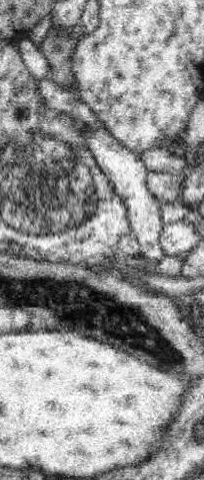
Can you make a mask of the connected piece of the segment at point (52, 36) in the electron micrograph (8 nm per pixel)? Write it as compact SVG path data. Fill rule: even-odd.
M83 24L76 27L50 27L48 34L37 44L37 49L50 65L47 80L56 83L62 90L80 97L76 79L73 77L71 57L77 42L84 37Z

